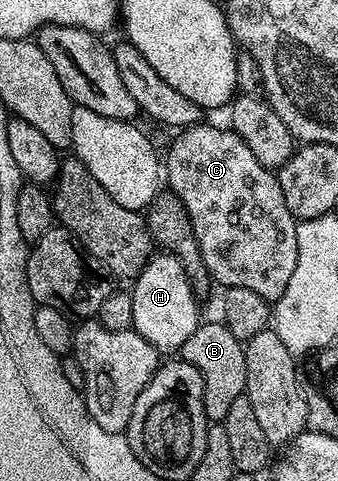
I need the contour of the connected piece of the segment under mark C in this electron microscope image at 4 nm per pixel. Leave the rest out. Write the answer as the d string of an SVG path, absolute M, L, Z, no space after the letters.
M202 122L178 131L176 136L169 150L167 184L169 180L173 187L170 188L172 195L177 196L185 208L210 277L216 283L218 280L222 289L255 290L255 294L275 302L283 290L287 290L287 282L291 282L291 274L295 271L298 225L283 202L283 190L279 190L276 175L264 168L259 158L247 150L247 142L243 142L243 138L228 127L216 128L213 124Z

